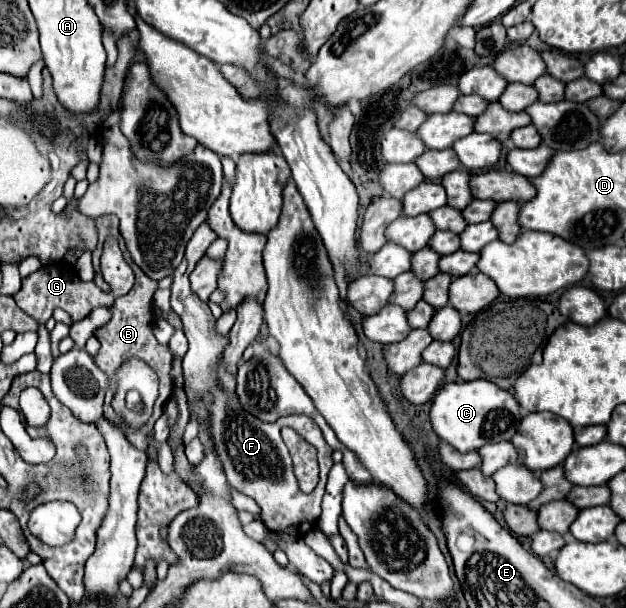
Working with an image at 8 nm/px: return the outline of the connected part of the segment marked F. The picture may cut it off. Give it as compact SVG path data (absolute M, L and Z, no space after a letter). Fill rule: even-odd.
M200 224L198 230L194 232L194 236L190 238L188 246L186 246L184 260L180 262L180 266L172 274L172 286L170 286L170 290L172 290L172 310L182 318L184 334L188 338L188 352L182 360L182 368L184 368L184 376L186 376L188 408L196 412L198 422L208 420L214 442L216 442L216 450L218 450L218 456L224 464L224 472L226 472L226 478L228 478L230 486L258 502L258 506L262 508L262 520L264 520L266 526L270 526L270 530L286 532L288 528L298 526L304 520L316 522L320 518L320 512L322 512L320 506L322 506L322 496L324 496L328 472L334 466L332 448L326 444L326 440L324 440L320 428L314 424L314 420L304 416L304 414L284 416L284 418L278 418L276 422L262 422L262 420L254 418L252 414L248 414L240 408L236 392L234 392L236 378L226 374L220 368L220 356L224 352L224 346L228 344L228 338L218 336L214 332L214 322L216 320L214 320L210 308L204 302L200 302L200 298L190 290L190 282L188 282L188 274L194 270L196 262L206 254L208 246L214 240L216 240L214 230L210 230L210 226ZM206 392L212 392L216 396L216 400L210 408L206 408L204 402L202 402L202 396ZM196 394L198 394L198 402L192 404ZM282 426L296 426L296 432L302 438L306 438L310 444L314 444L314 448L318 450L320 482L318 482L318 486L314 488L312 494L302 494L300 488L298 488L298 482L296 482L294 472L292 472L292 460L290 460L288 448L284 446L284 442L280 438L280 428Z

